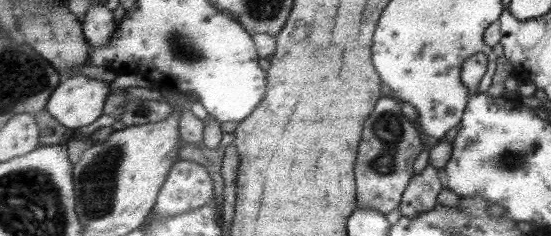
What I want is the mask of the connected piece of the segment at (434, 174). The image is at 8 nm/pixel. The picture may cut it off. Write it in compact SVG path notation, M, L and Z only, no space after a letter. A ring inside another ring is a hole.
M429 164L426 169L415 175L406 190L404 203L400 206L405 217L421 217L439 205L439 196L443 192L443 182L439 178L439 168Z

